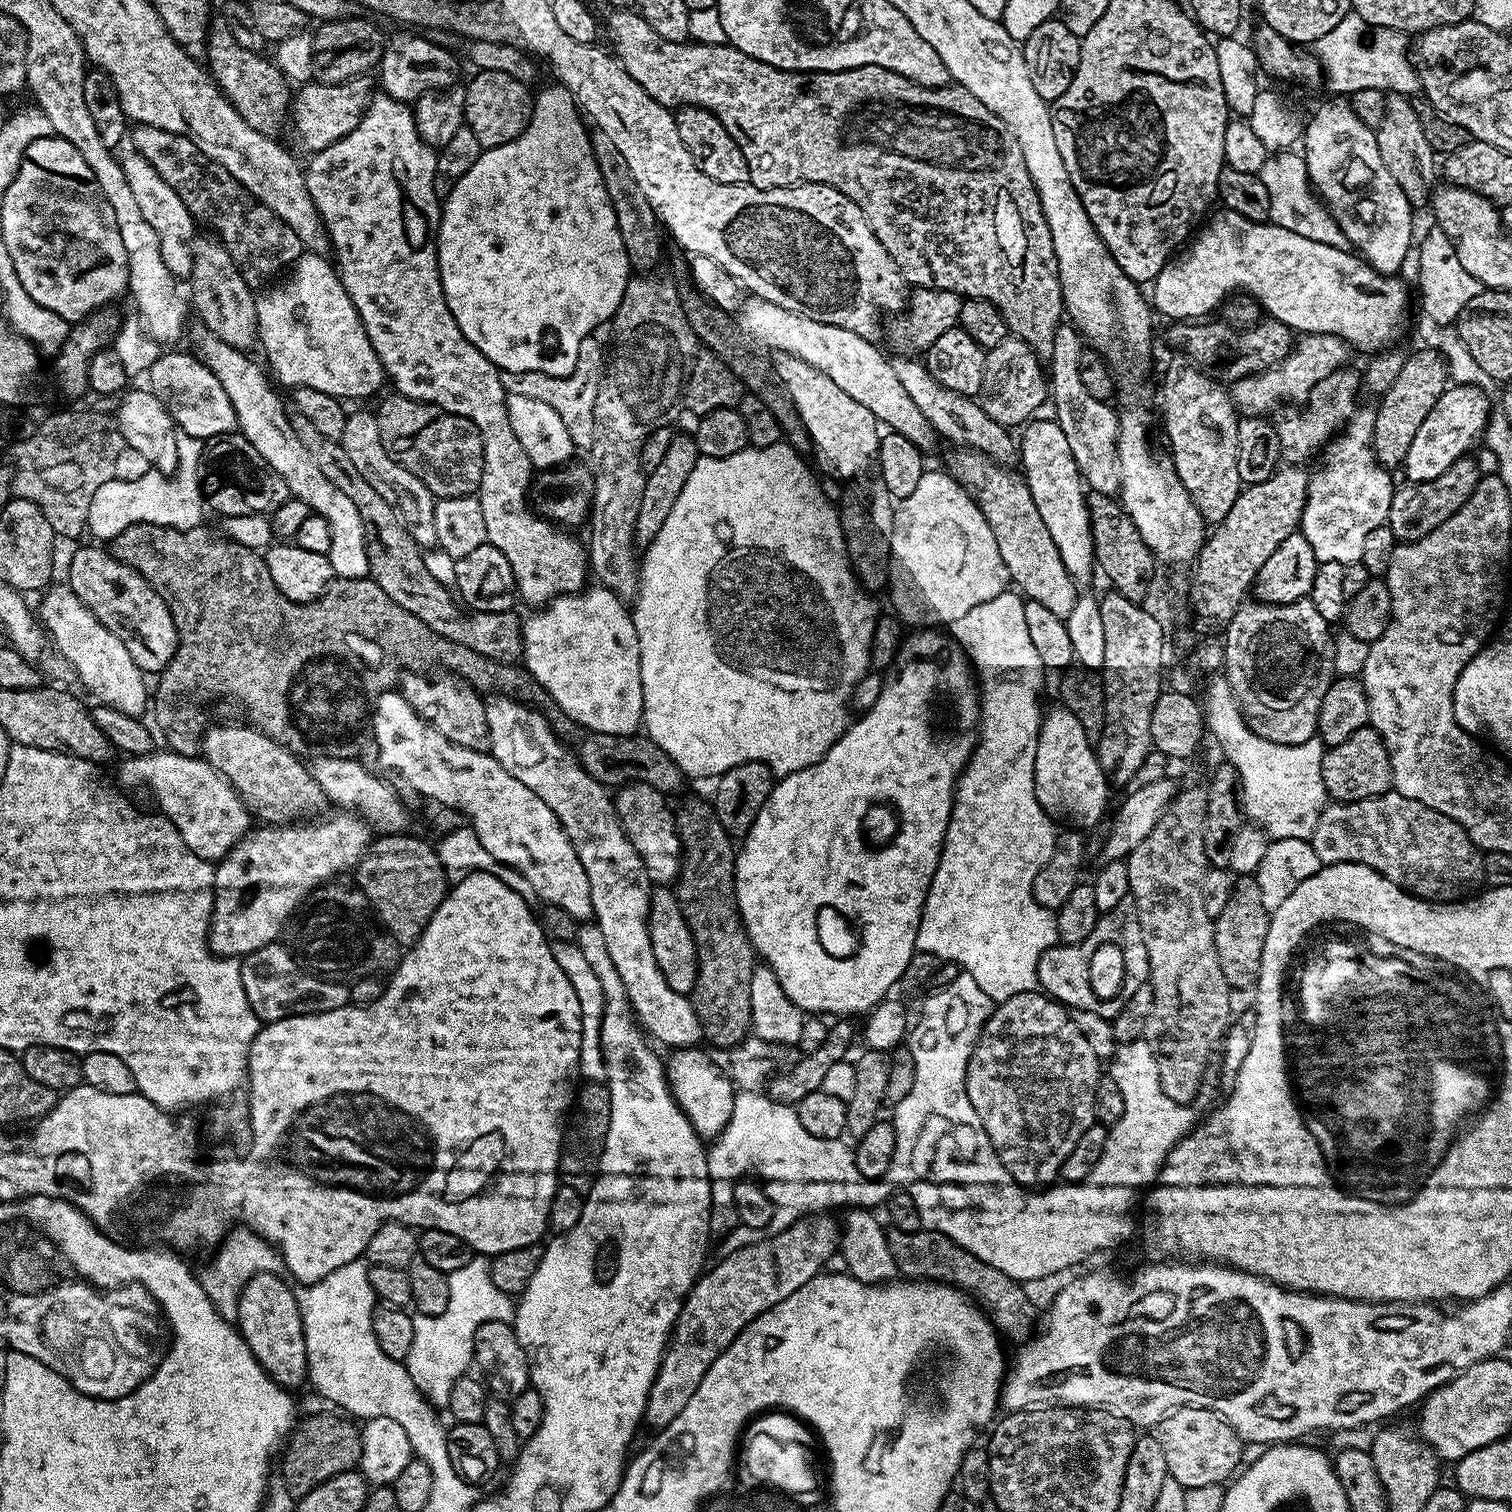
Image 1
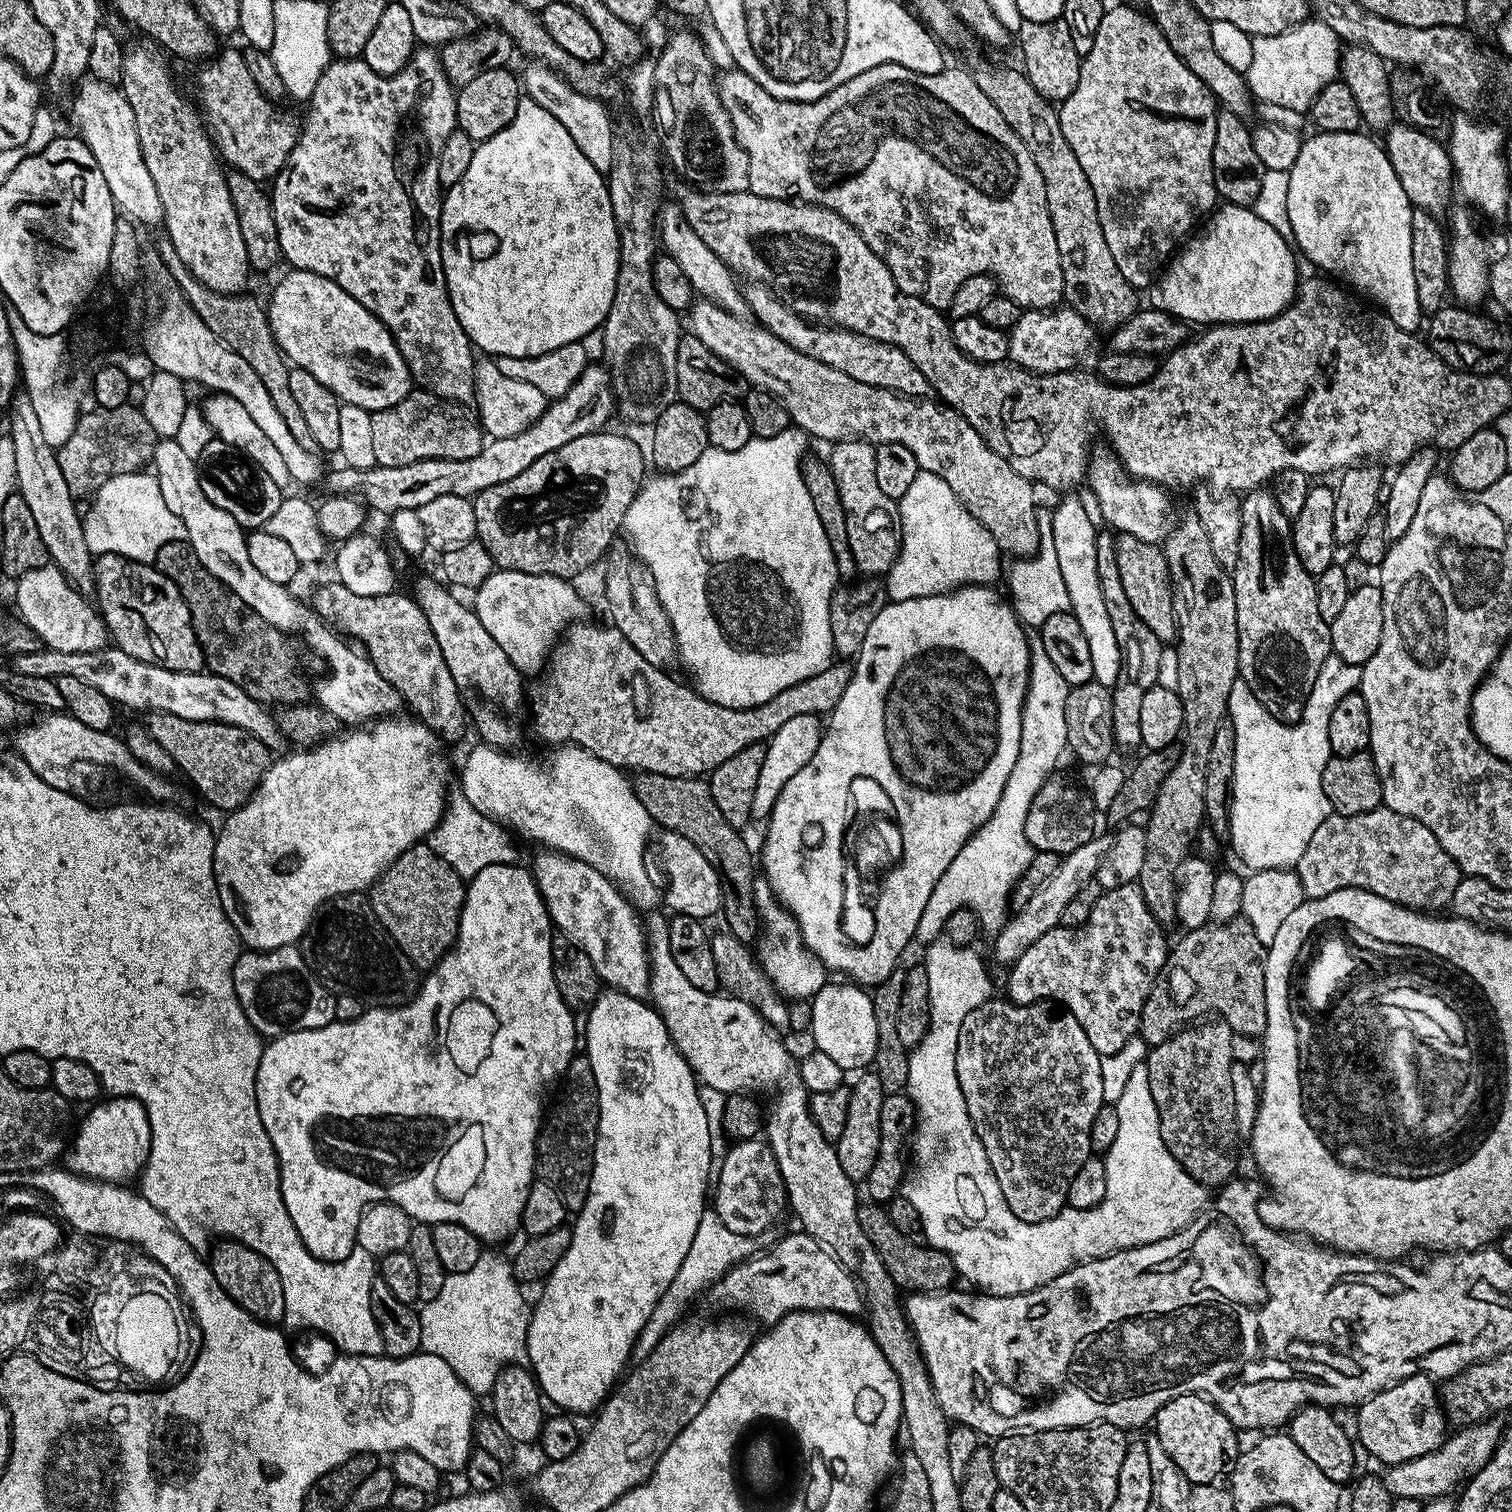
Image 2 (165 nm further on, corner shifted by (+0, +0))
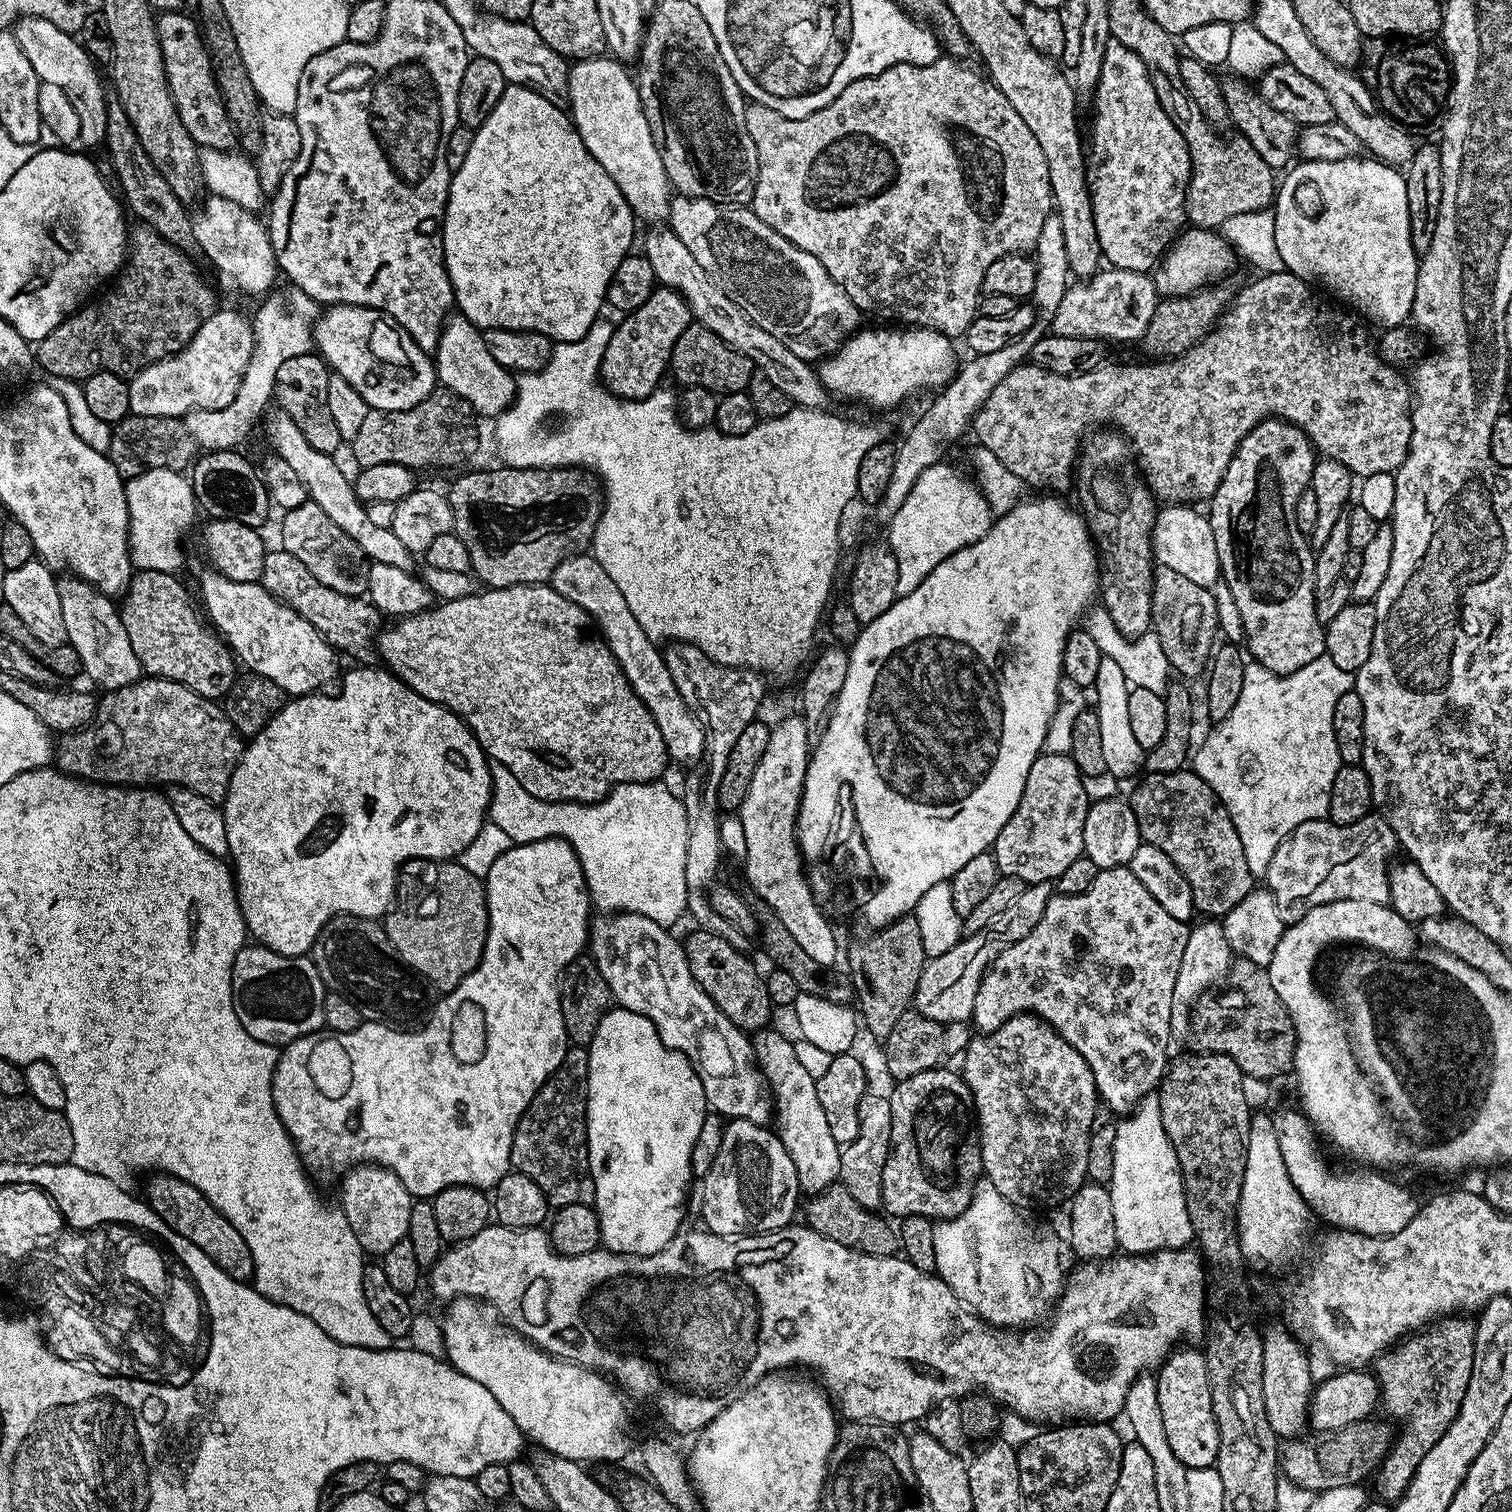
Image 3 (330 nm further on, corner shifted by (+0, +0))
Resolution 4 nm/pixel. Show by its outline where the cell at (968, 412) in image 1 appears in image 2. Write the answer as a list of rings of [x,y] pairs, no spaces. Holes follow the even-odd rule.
[[[753,283],[752,288],[743,289],[744,299],[750,312],[768,331],[773,332],[782,342],[786,342],[794,350],[814,358],[818,362],[826,362],[826,366],[834,366],[834,370],[842,370],[842,374],[850,374],[858,382],[866,382],[866,386],[878,386],[899,396],[924,398],[929,395],[930,389],[922,370],[906,358],[902,350],[886,342],[878,342],[866,338],[848,328],[835,326],[821,326],[816,322],[809,322],[803,316],[787,308],[769,288],[763,284]]]

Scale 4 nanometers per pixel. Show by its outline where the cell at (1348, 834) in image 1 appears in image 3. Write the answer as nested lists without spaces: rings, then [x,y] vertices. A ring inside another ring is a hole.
[[[1380,814],[1363,816],[1353,824],[1334,824],[1327,818],[1302,822],[1302,826],[1294,829],[1274,850],[1274,858],[1270,858],[1266,873],[1266,887],[1285,913],[1300,907],[1309,909],[1319,904],[1332,904],[1335,900],[1388,904],[1388,869],[1395,852],[1398,852],[1396,835]]]

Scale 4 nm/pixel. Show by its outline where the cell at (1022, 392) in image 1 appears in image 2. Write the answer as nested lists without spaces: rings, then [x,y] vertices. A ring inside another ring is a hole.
[[[1057,306],[1047,310],[1021,311],[1018,322],[1008,332],[1008,360],[1025,368],[1027,372],[1038,374],[1058,374],[1071,372],[1088,352],[1092,344],[1094,329],[1092,323],[1082,314],[1067,306]]]

